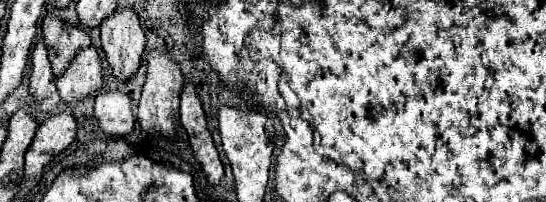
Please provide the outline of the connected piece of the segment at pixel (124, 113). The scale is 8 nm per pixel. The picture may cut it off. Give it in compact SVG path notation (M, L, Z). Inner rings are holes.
M101 92L95 98L93 118L97 120L97 126L103 134L121 138L135 126L133 102L123 92Z

